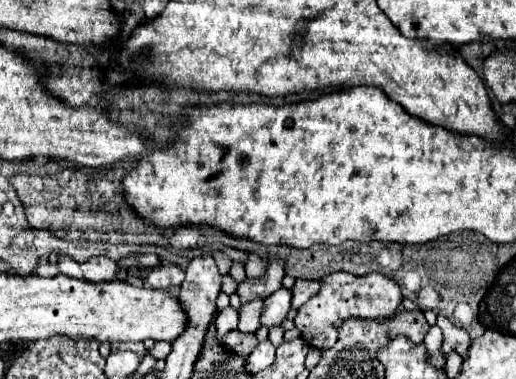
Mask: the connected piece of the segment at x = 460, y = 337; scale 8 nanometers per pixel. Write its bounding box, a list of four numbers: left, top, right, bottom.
[437,316,471,356]

